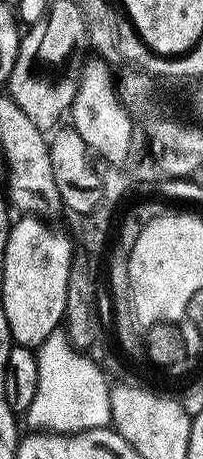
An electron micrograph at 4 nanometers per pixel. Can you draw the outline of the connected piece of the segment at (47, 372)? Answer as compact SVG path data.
M56 331L53 335L49 335L49 339L45 339L45 343L39 346L37 350L37 395L33 395L33 403L29 403L25 420L27 420L28 427L31 428L28 430L42 431L47 435L72 435L82 433L84 429L101 429L111 425L111 385L109 384L109 377L94 360L72 348L66 332Z

